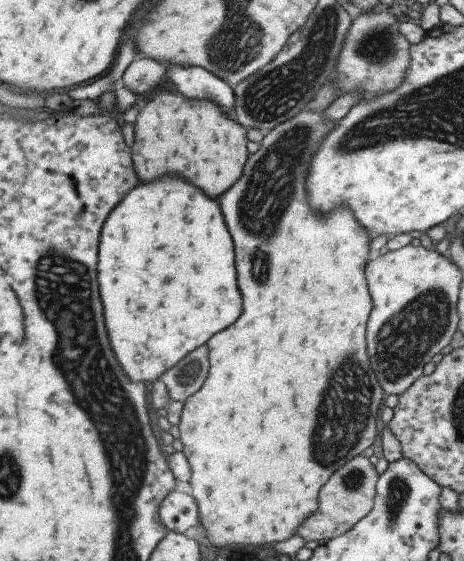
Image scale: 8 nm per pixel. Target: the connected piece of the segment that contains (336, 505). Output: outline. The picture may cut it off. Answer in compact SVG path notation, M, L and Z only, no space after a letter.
M361 455L345 462L344 466L338 468L328 478L328 482L320 488L317 496L318 508L313 515L304 519L302 526L298 528L295 534L301 536L305 541L316 540L321 544L350 530L358 520L370 512L378 477L375 467L370 465L368 459Z

